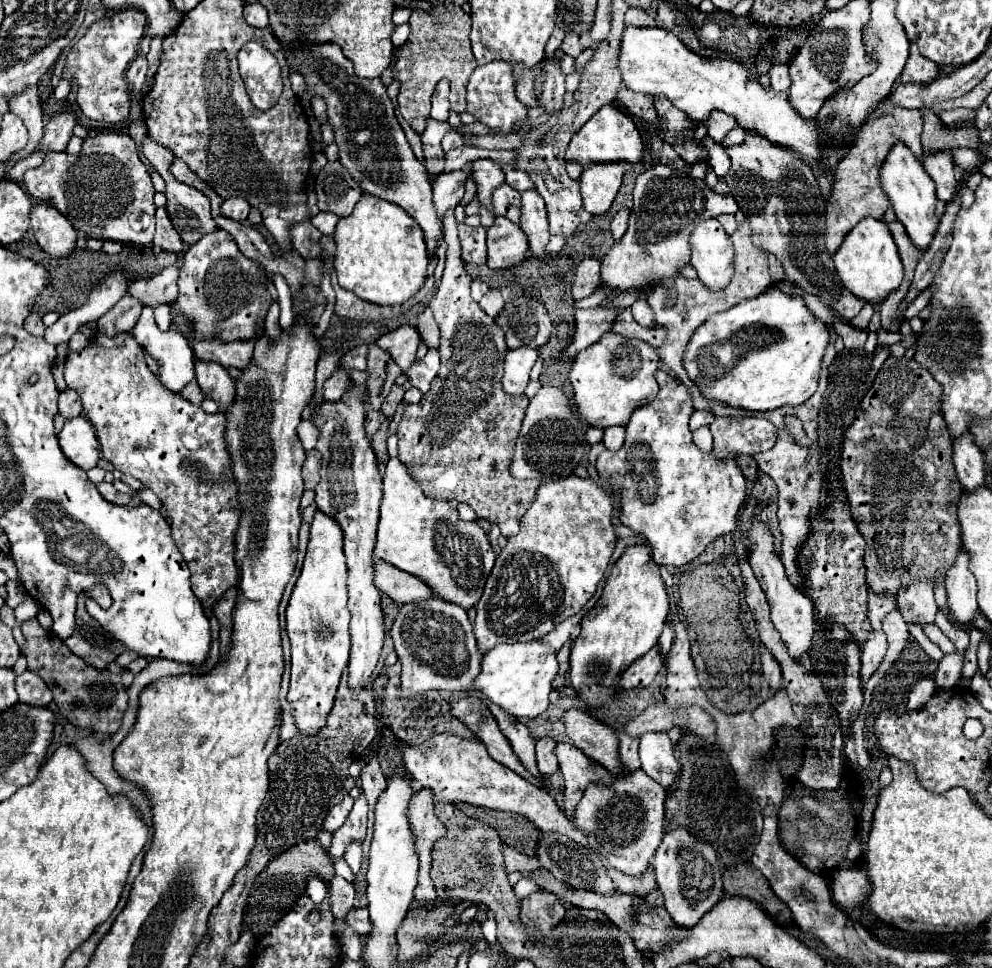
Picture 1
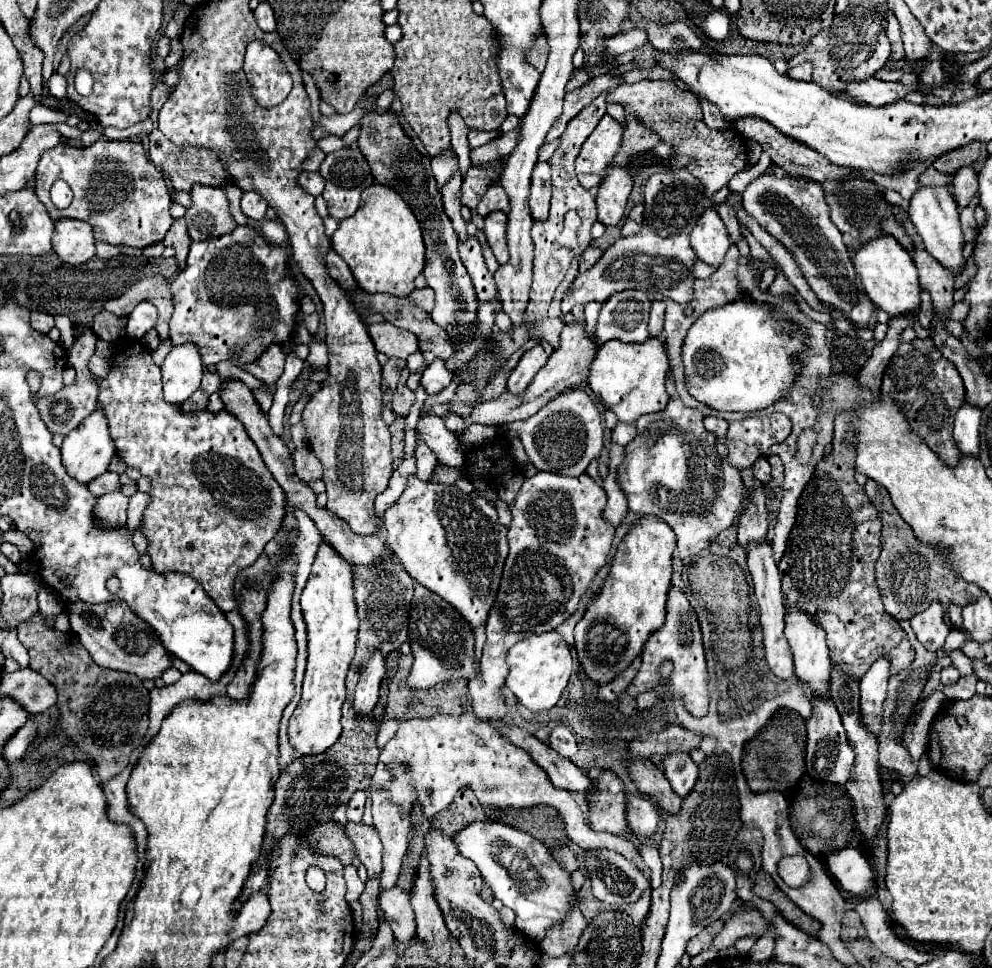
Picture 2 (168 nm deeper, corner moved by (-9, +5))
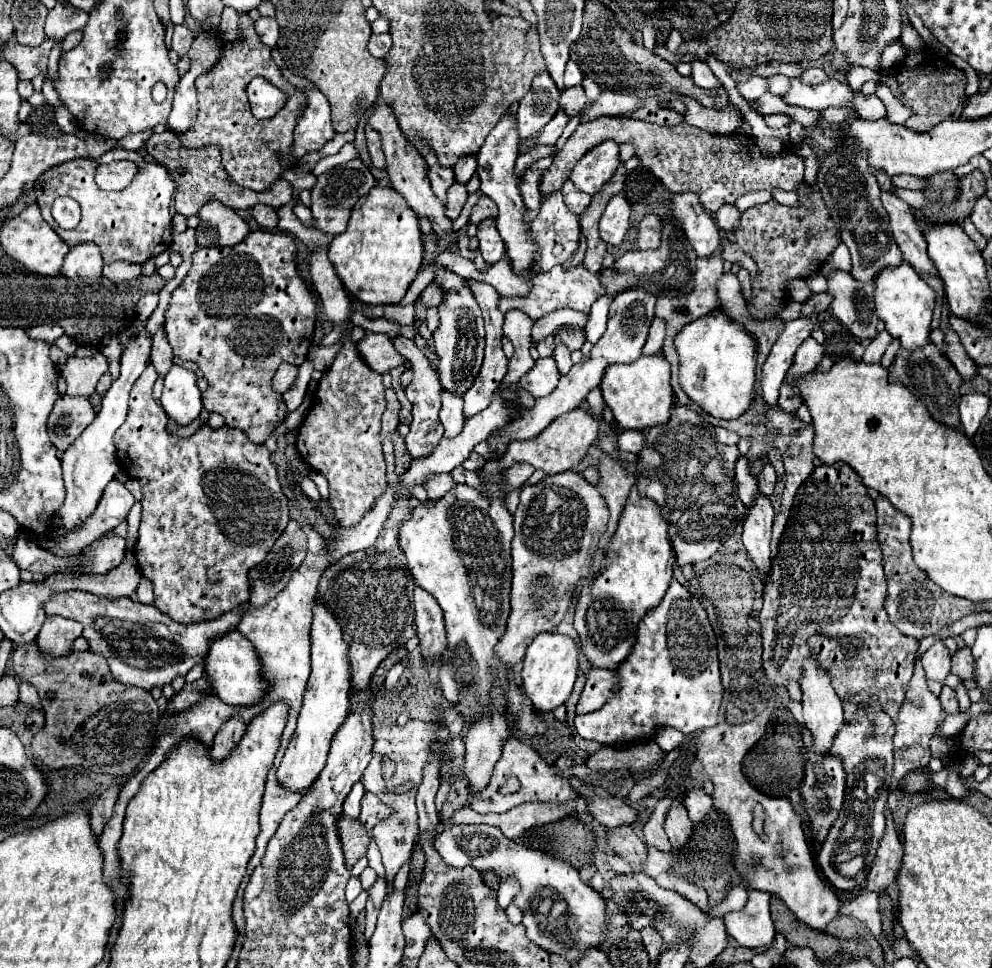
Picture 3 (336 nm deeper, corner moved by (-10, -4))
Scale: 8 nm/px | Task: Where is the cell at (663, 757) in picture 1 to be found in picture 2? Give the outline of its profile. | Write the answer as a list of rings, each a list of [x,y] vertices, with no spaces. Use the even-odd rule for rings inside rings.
[[[675,752],[665,758],[665,776],[671,782],[673,790],[683,798],[691,794],[691,788],[699,778],[699,770],[697,764],[689,758],[689,754]]]

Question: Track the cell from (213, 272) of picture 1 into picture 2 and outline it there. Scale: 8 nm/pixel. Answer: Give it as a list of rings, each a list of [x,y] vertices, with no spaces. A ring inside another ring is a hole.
[[[237,226],[231,234],[223,234],[203,242],[193,242],[187,256],[187,266],[171,282],[173,316],[169,320],[169,338],[173,346],[187,342],[197,344],[201,360],[205,364],[219,364],[223,360],[251,362],[257,360],[271,344],[285,344],[295,334],[299,292],[293,278],[287,272],[287,250],[283,246],[269,244],[261,236],[261,232],[257,232],[255,246],[255,232],[257,230],[251,226]],[[207,278],[213,278],[213,288],[207,286]]]

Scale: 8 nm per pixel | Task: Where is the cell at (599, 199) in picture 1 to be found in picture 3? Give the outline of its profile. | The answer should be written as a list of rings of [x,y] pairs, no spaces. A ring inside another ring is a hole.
[[[616,195],[608,201],[600,217],[600,237],[610,245],[620,245],[630,225],[630,205],[622,195]]]

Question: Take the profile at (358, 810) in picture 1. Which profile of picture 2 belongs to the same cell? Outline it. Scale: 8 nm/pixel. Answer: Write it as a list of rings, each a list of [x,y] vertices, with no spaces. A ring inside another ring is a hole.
[[[347,822],[345,824],[347,834],[351,838],[351,842],[355,844],[357,856],[361,858],[363,866],[367,868],[369,878],[379,878],[381,870],[383,870],[383,846],[379,840],[379,834],[373,826],[365,826],[365,824],[355,824],[355,822]]]

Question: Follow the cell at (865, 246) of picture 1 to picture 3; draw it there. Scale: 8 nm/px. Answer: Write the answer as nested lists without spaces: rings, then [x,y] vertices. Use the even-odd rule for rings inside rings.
[[[900,263],[898,267],[886,267],[874,277],[874,303],[878,319],[886,323],[886,331],[892,337],[900,339],[904,349],[920,349],[928,343],[934,299],[936,293],[908,263]]]

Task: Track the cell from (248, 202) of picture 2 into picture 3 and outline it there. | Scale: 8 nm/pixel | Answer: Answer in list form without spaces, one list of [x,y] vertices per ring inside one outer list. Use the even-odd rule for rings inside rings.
[[[254,205],[252,207],[252,217],[256,219],[256,223],[264,229],[274,229],[278,225],[278,215],[276,209],[270,205]]]

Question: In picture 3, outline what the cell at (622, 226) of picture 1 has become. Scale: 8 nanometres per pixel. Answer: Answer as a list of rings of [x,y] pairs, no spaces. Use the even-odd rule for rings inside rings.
[[[646,215],[638,225],[638,247],[640,249],[656,249],[660,245],[660,217],[658,215]]]

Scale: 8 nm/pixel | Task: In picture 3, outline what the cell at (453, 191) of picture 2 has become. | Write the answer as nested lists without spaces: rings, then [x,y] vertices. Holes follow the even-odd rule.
[[[408,137],[408,141],[424,155],[424,159],[426,159],[426,163],[428,163],[428,177],[430,177],[430,183],[432,183],[432,191],[434,191],[434,195],[436,195],[442,203],[446,203],[448,187],[456,183],[454,171],[440,167],[438,161],[436,161],[436,157],[434,157],[434,153],[428,149],[426,143],[418,141],[416,137]]]

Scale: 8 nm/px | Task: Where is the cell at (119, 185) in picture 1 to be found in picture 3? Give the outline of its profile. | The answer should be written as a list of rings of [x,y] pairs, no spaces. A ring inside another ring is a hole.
[[[108,151],[98,163],[112,163],[128,159],[134,161],[140,171],[134,177],[134,181],[124,189],[124,191],[102,191],[94,183],[94,171],[96,171],[96,161],[92,159],[70,159],[64,161],[48,171],[42,173],[36,185],[36,201],[40,205],[40,213],[44,221],[68,243],[68,245],[78,245],[82,241],[92,241],[100,247],[100,253],[106,263],[124,259],[130,263],[146,263],[148,259],[164,253],[170,245],[172,239],[172,217],[168,213],[170,201],[174,195],[174,181],[166,173],[166,169],[160,163],[148,163],[144,157],[136,151]],[[68,195],[76,199],[82,207],[82,219],[78,227],[72,231],[64,231],[56,225],[56,221],[50,215],[50,207],[56,197]]]

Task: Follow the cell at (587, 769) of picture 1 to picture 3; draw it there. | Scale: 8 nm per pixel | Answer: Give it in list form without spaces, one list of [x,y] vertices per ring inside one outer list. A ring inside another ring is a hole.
[[[620,825],[614,829],[608,829],[606,833],[606,843],[612,851],[624,855],[632,865],[638,865],[646,859],[648,847],[644,841],[630,829],[630,825]]]

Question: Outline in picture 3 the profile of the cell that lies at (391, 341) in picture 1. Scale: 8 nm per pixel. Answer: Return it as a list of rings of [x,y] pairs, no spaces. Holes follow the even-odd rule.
[[[366,333],[358,341],[358,351],[364,357],[364,361],[378,373],[406,365],[408,361],[394,349],[390,337],[384,333]]]

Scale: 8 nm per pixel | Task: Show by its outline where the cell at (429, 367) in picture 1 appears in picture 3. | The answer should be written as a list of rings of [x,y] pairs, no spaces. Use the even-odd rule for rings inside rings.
[[[446,389],[440,391],[440,399],[442,399],[442,409],[440,409],[440,421],[446,429],[444,435],[454,437],[456,433],[460,433],[460,427],[464,423],[464,415],[462,415],[462,397],[456,393],[450,393]]]

